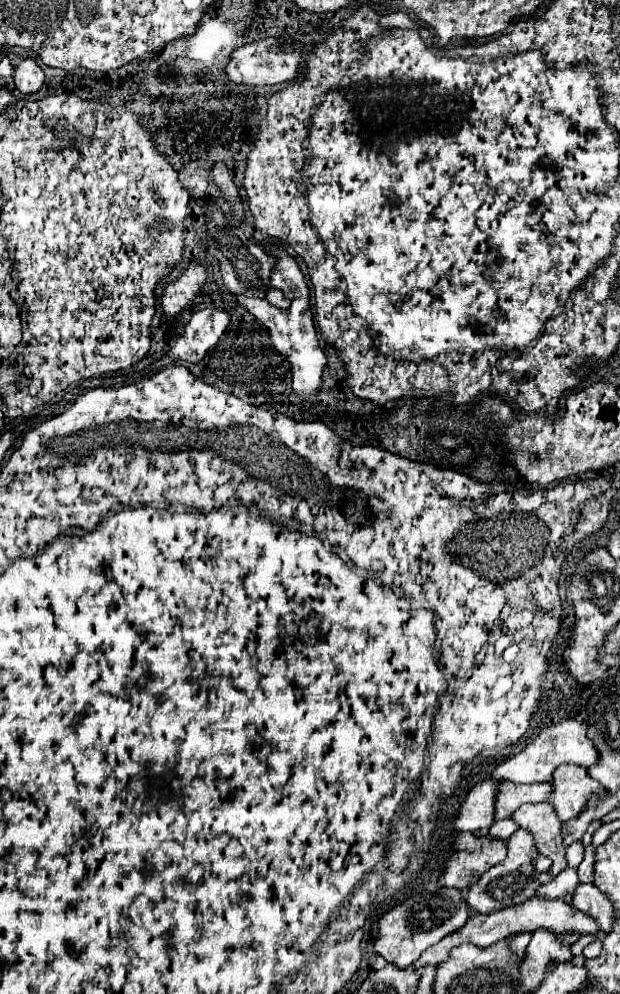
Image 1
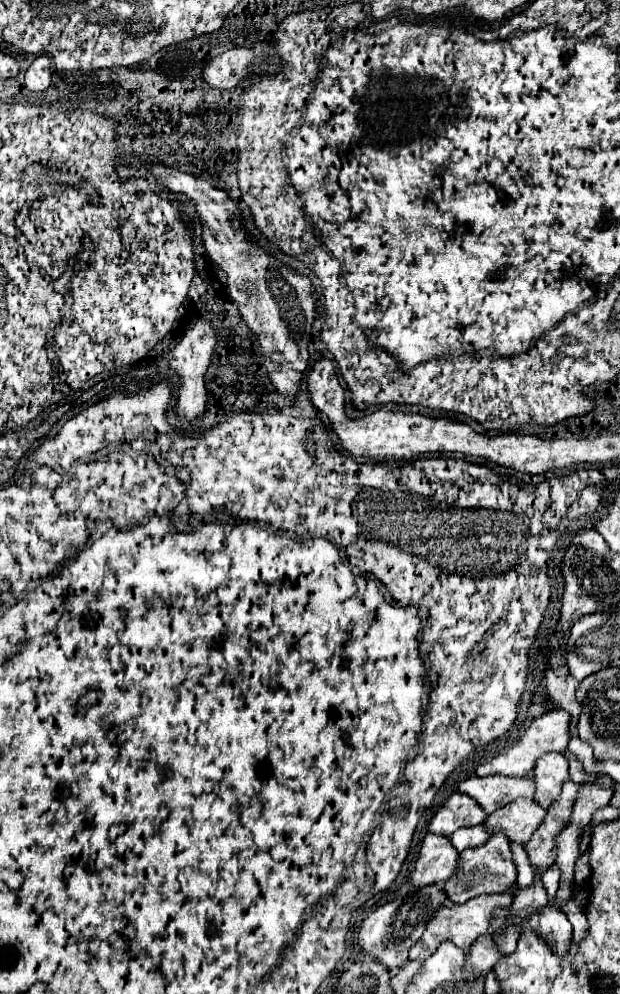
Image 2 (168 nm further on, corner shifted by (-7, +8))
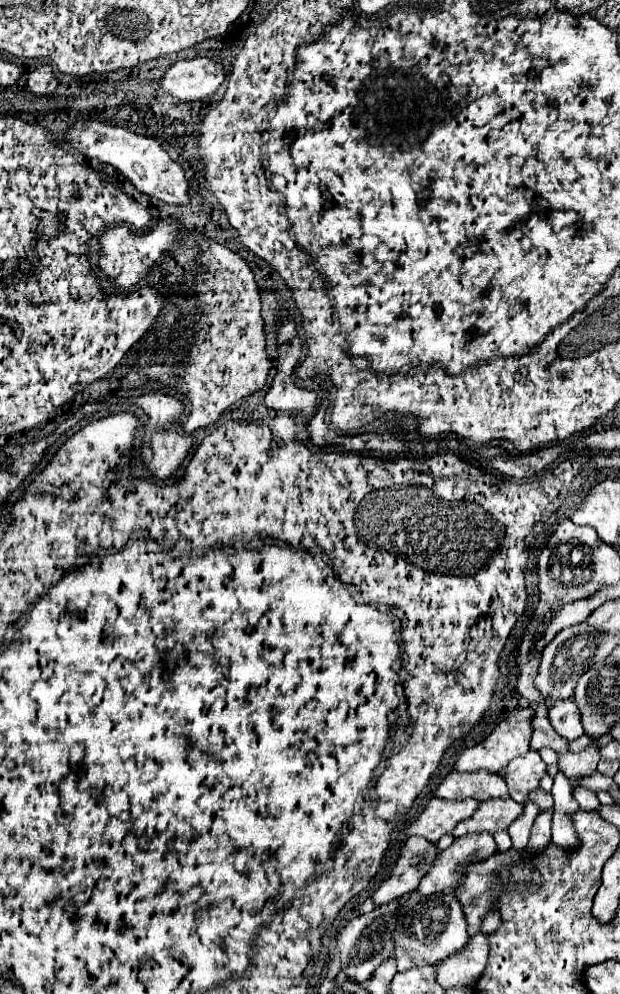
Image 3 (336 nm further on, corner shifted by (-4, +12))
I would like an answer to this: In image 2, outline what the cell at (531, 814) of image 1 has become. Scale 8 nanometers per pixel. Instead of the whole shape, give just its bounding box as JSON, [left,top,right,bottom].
[484,798,546,842]

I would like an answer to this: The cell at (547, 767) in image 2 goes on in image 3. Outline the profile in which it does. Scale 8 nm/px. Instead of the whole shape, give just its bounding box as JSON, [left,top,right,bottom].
[505,750,547,804]

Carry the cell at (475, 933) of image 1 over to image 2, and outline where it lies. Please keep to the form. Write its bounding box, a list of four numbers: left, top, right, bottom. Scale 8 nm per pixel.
[408,892,512,960]

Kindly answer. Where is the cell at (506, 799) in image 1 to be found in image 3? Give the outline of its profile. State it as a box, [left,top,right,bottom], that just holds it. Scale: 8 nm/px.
[435,772,509,800]

